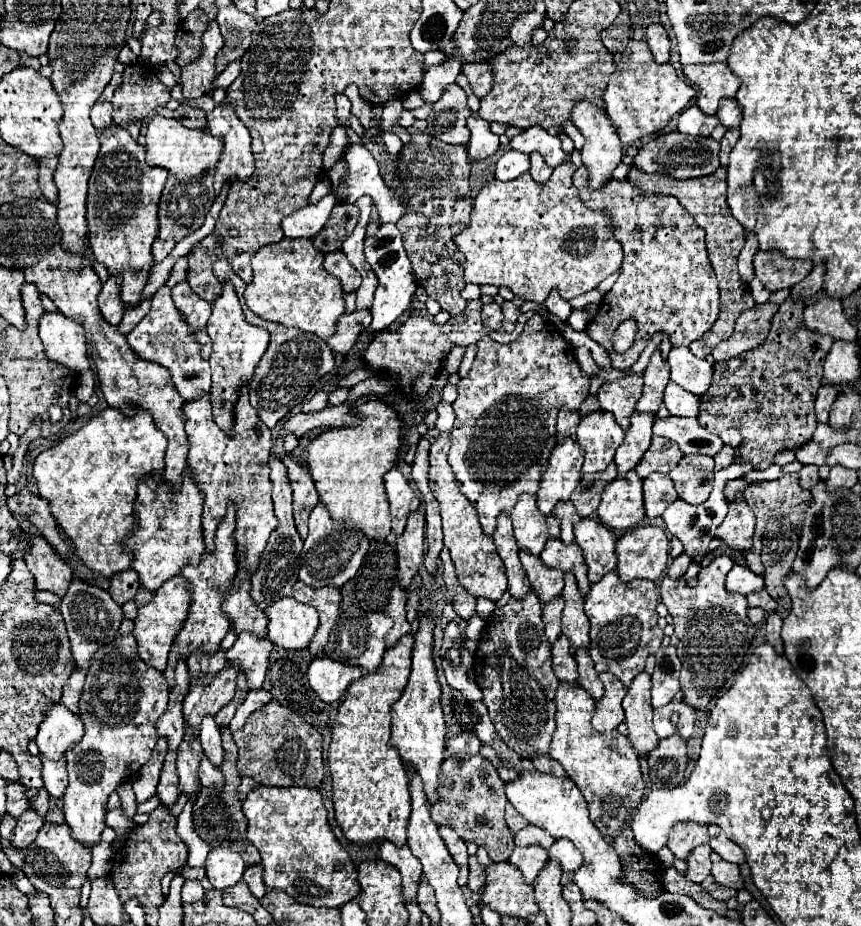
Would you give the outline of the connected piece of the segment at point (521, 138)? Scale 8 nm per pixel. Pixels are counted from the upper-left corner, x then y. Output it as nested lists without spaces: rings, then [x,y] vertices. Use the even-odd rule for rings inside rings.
[[[538,124],[532,126],[532,128],[528,128],[528,130],[524,130],[522,134],[514,136],[514,138],[510,140],[510,146],[512,146],[514,150],[520,150],[520,152],[526,152],[526,154],[530,154],[530,152],[540,152],[540,154],[544,156],[546,164],[552,166],[552,168],[556,168],[556,166],[560,166],[560,164],[564,164],[564,162],[570,162],[570,154],[566,154],[566,152],[562,150],[560,138],[548,134],[548,132],[546,132],[542,126],[538,126]]]

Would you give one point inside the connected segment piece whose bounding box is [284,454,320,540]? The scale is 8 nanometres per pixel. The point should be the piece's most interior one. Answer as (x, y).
(305, 496)

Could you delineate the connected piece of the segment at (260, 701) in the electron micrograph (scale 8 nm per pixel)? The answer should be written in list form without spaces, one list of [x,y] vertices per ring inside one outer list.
[[[254,690],[254,692],[250,692],[250,694],[246,696],[246,700],[238,706],[236,716],[232,718],[232,732],[234,732],[234,730],[240,730],[240,726],[246,724],[248,716],[254,714],[256,710],[260,710],[268,700],[272,700],[272,694],[266,692],[266,690]]]

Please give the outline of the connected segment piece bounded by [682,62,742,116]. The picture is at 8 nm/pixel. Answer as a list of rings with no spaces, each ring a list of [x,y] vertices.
[[[726,62],[684,66],[684,76],[698,88],[696,104],[704,114],[716,114],[722,98],[734,98],[742,80],[728,68]]]

